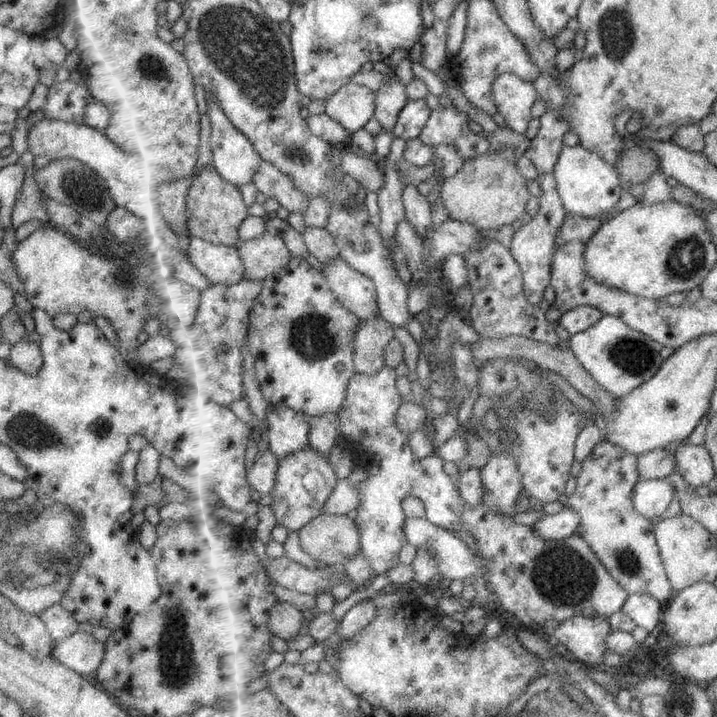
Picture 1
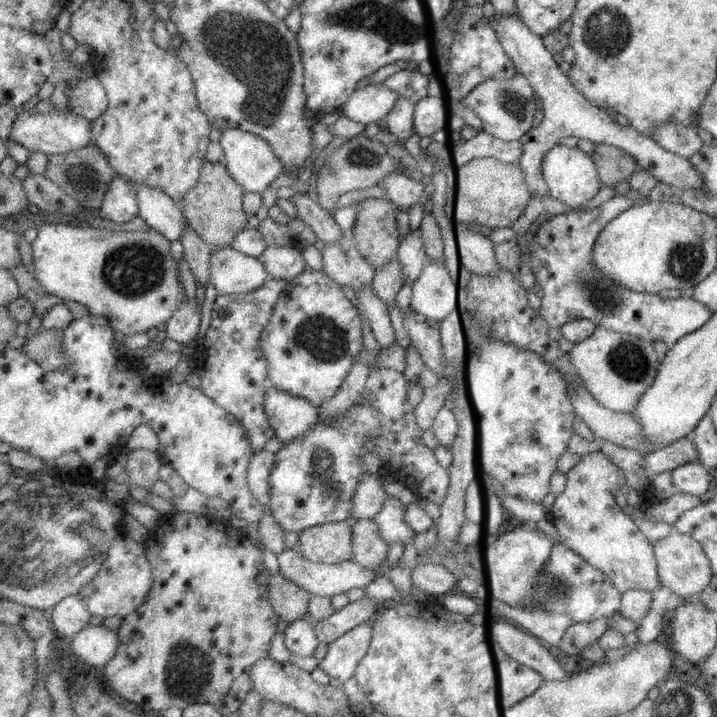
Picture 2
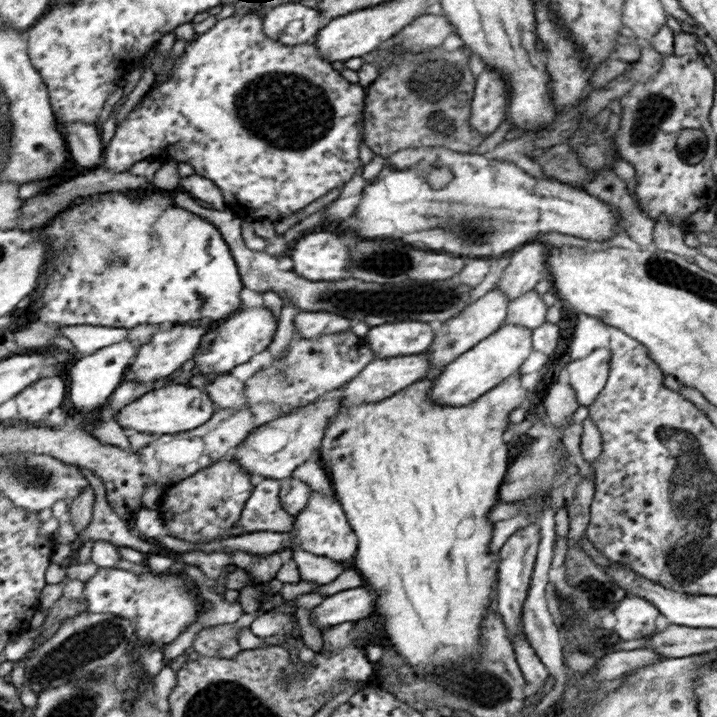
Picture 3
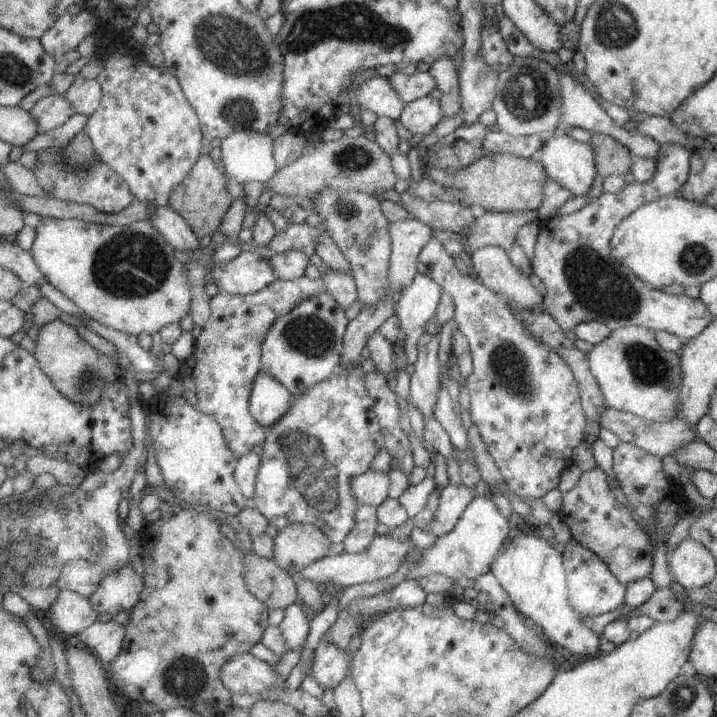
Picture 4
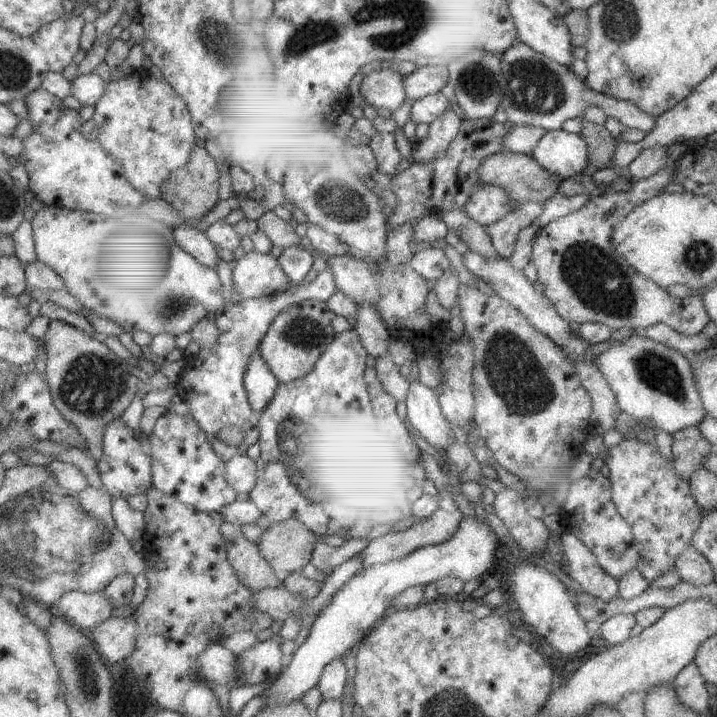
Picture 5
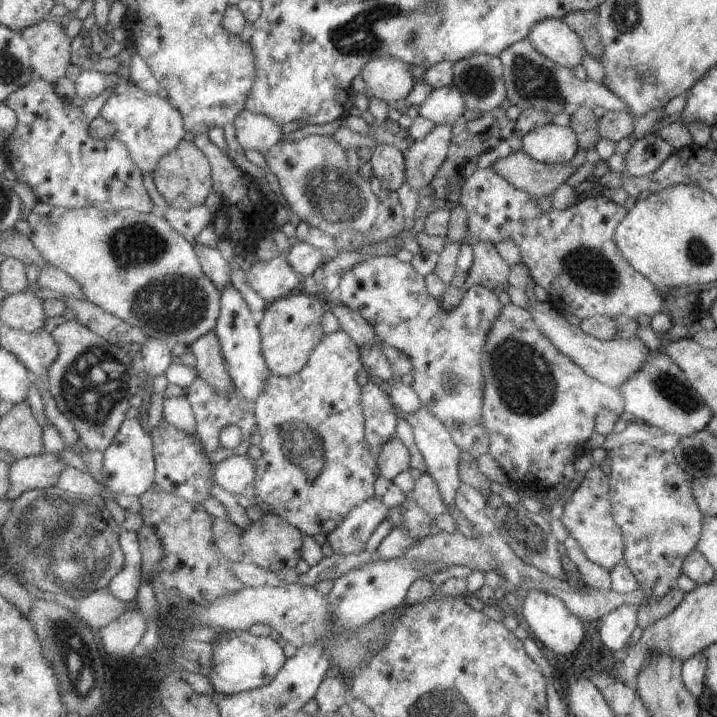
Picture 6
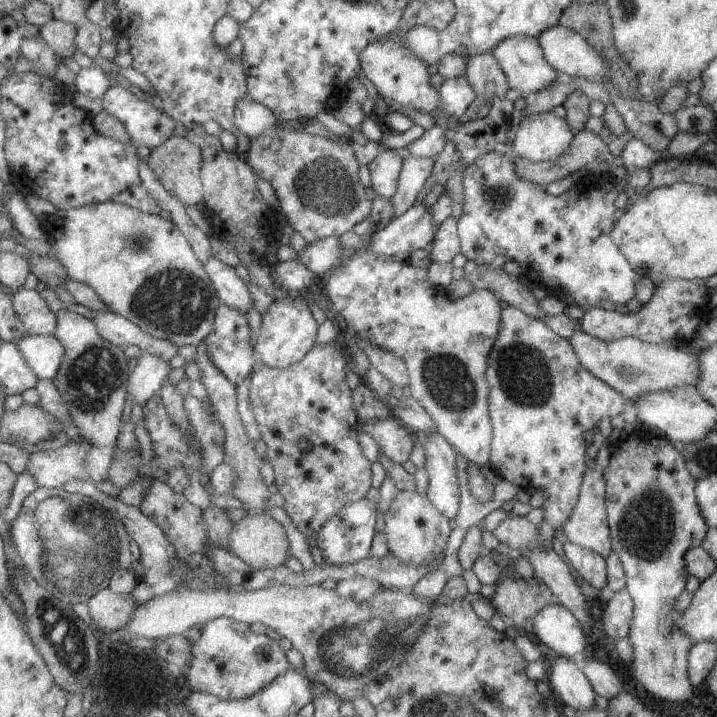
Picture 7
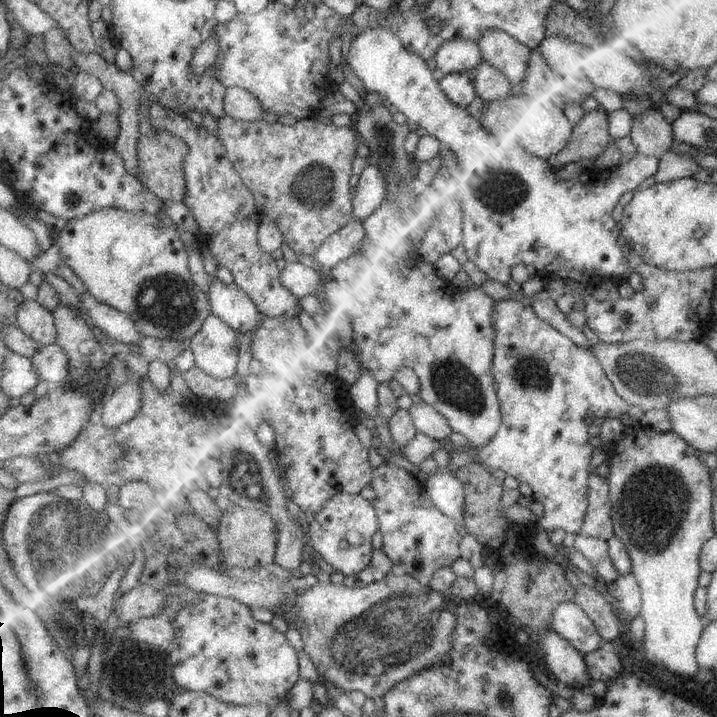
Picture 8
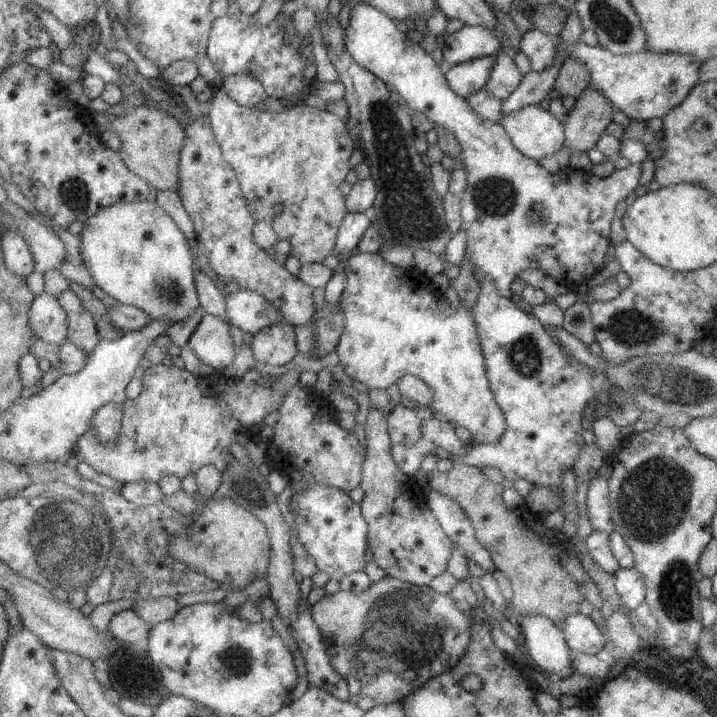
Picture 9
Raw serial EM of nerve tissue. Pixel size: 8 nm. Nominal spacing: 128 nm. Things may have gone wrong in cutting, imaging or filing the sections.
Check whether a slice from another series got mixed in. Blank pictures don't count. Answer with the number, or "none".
3

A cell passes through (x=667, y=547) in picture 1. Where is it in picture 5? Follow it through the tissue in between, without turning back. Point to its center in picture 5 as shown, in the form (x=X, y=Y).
(x=691, y=566)

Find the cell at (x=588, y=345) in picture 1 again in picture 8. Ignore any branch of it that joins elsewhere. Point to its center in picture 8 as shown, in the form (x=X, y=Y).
(x=705, y=422)

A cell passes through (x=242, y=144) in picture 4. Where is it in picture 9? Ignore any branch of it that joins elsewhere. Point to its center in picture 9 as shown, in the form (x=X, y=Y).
(x=247, y=90)

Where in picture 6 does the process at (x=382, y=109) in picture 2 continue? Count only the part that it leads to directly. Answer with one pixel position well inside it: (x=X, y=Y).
(x=389, y=79)

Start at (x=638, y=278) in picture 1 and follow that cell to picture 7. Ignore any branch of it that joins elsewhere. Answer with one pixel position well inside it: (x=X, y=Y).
(x=682, y=231)

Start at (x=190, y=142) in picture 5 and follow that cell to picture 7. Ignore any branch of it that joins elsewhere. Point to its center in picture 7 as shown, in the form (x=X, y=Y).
(x=147, y=126)

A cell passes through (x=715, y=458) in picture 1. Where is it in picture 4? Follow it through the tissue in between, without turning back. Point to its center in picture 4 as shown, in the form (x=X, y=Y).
(x=711, y=432)

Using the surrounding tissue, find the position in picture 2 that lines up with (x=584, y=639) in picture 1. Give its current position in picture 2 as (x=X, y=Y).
(x=576, y=645)

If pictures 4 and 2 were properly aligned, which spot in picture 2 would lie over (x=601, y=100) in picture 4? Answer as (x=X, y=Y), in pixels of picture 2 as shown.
(x=593, y=101)

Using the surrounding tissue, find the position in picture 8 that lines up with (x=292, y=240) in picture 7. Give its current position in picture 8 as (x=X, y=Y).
(x=287, y=244)

